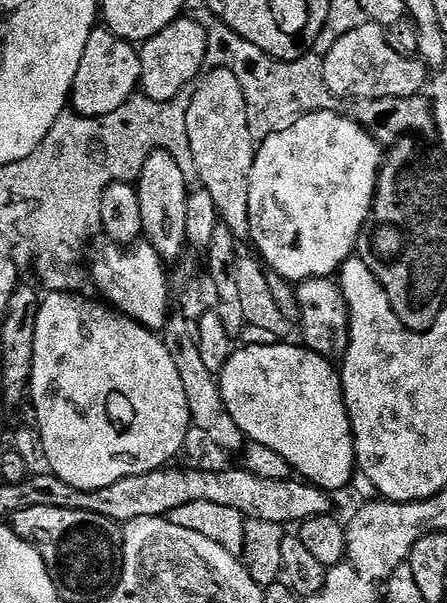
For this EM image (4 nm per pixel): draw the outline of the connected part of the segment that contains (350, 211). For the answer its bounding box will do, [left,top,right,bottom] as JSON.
[249,112,385,282]

